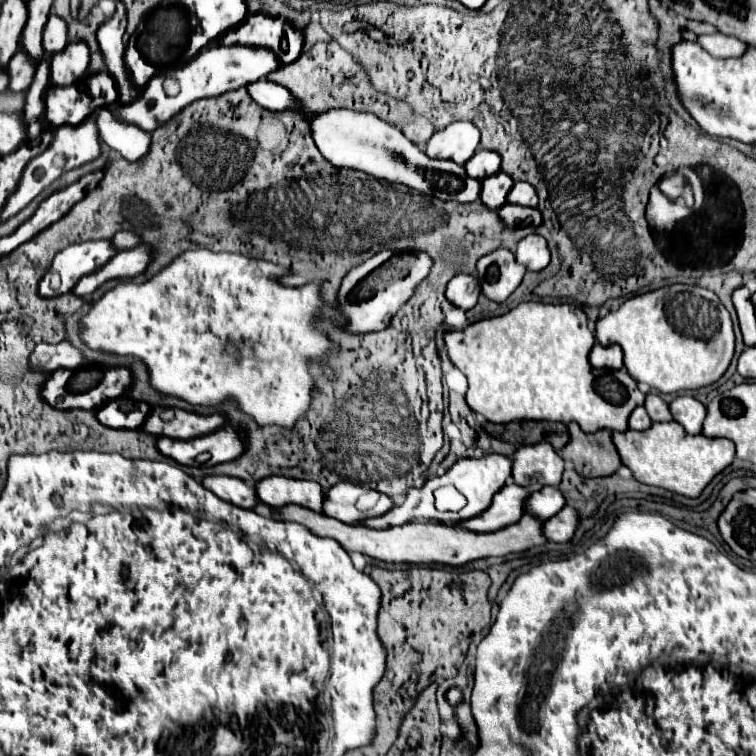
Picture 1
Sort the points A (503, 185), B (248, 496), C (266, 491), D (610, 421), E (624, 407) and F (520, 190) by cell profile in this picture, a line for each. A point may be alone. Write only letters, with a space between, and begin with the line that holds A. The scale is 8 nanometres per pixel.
A
B
C
D E
F

